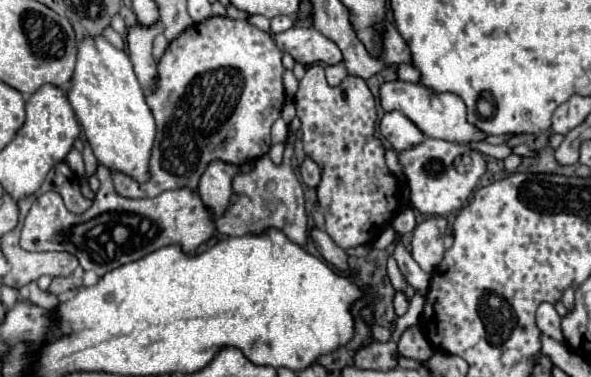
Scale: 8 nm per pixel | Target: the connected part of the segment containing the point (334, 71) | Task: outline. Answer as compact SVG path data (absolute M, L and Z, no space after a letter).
M342 62L334 64L334 66L326 66L326 80L330 86L338 86L346 76L348 76L346 66Z

